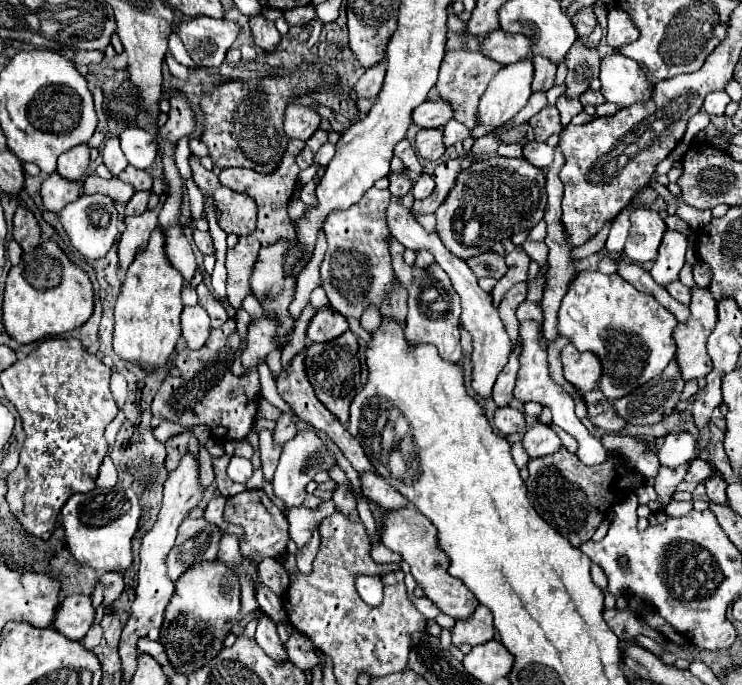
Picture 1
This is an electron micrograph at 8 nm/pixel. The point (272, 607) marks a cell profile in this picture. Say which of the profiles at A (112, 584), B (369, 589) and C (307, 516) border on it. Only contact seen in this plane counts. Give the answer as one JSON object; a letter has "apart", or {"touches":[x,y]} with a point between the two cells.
{"A":"apart","B":"apart","C":"apart"}

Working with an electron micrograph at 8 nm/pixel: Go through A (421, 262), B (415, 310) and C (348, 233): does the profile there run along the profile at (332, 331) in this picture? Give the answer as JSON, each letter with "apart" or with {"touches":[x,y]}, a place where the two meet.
{"A":"apart","B":"apart","C":{"touches":[338,312]}}

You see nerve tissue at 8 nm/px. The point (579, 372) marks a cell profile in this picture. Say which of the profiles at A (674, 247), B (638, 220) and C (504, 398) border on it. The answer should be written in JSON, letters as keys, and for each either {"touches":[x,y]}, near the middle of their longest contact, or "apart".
{"A":"apart","B":"apart","C":"apart"}

